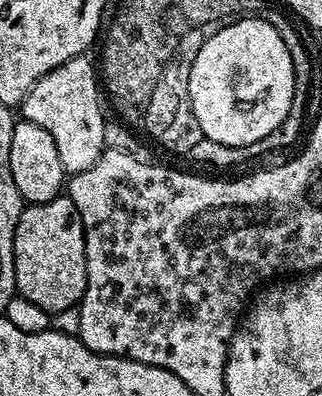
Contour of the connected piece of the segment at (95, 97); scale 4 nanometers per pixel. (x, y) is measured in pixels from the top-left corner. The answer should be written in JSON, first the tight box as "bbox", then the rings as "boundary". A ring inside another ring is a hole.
{"bbox":[19,54,107,173],"boundary":[[[88,54],[76,55],[71,61],[48,71],[27,93],[19,108],[24,122],[39,125],[39,129],[51,133],[51,141],[55,141],[59,161],[67,173],[91,169],[91,165],[99,161],[101,152],[106,150],[104,127],[107,116],[101,108],[103,91],[99,86],[98,68],[89,58]]]}

